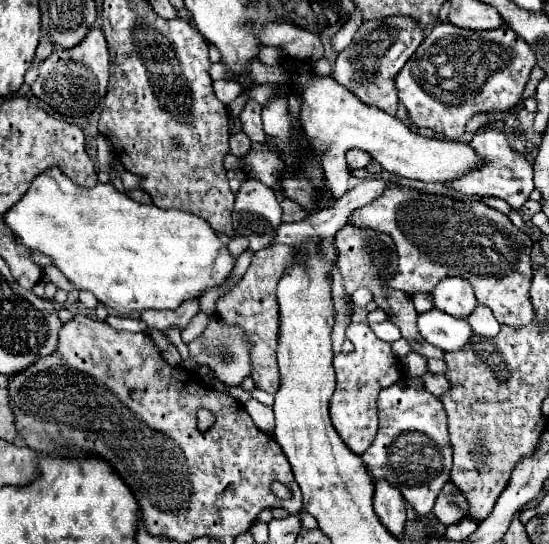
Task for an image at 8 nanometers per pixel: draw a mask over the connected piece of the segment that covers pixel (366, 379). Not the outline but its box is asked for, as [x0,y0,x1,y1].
[330,323,402,455]

